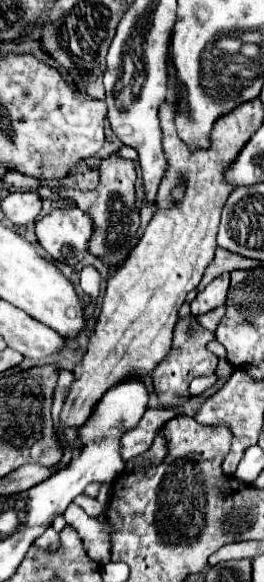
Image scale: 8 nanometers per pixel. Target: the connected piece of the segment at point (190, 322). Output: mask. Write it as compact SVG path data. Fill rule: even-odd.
M194 317L190 319L182 319L180 321L180 335L178 335L178 351L170 351L166 355L166 359L154 369L152 379L154 379L154 389L160 397L160 405L168 405L174 407L178 405L178 397L186 397L188 395L188 385L194 377L208 377L214 373L218 357L214 353L210 353L206 349L206 343L214 339L212 331L202 329Z

